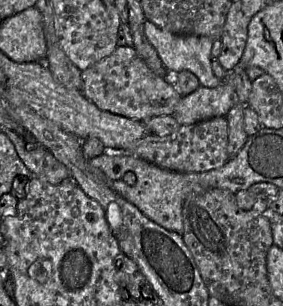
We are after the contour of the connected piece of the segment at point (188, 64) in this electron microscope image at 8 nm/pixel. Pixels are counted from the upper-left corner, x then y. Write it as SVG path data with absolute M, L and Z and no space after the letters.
M149 20L144 22L143 32L169 73L189 71L198 78L200 86L207 88L221 83L211 68L211 38L173 34Z

